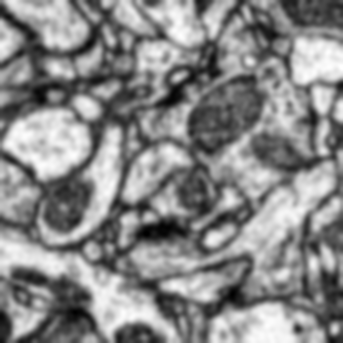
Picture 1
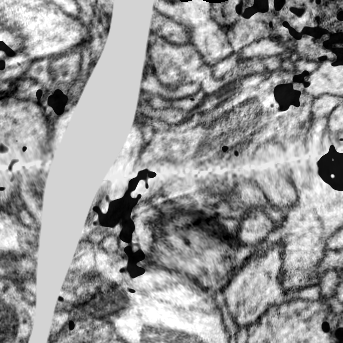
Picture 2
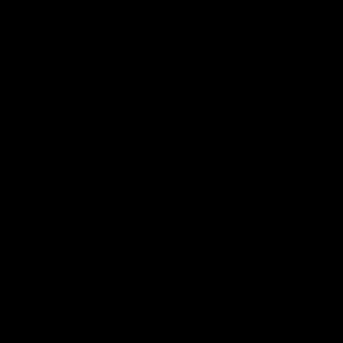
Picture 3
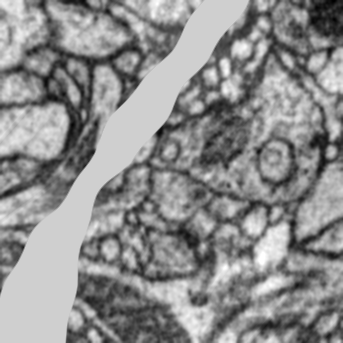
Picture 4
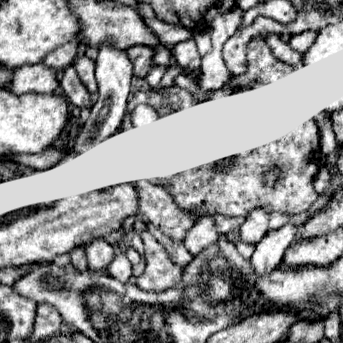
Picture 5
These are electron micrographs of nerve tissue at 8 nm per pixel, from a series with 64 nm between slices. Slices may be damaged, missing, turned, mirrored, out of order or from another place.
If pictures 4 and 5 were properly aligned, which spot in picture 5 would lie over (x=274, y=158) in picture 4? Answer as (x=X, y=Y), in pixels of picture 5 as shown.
(x=271, y=175)

